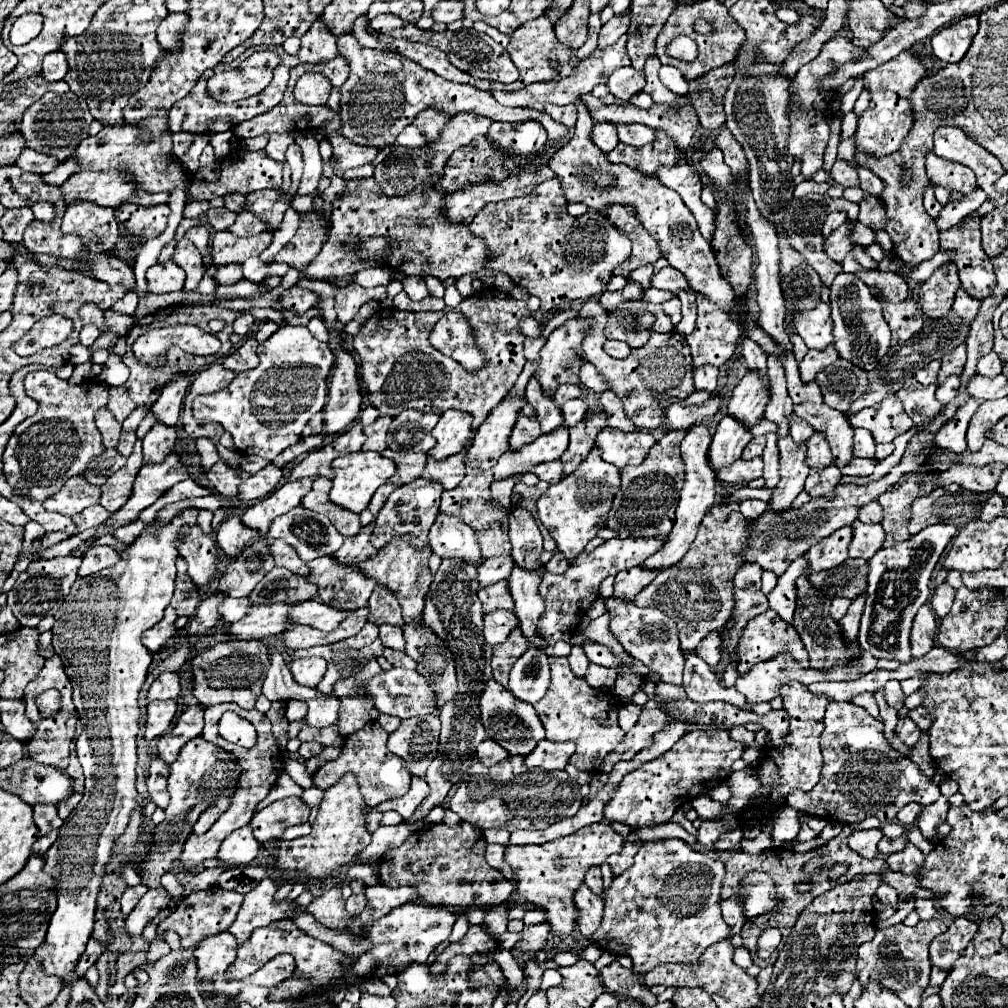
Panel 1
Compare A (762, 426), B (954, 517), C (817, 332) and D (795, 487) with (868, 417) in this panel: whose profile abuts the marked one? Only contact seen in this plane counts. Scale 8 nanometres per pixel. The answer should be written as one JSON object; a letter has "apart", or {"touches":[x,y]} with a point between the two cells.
{"A":"apart","B":"apart","C":"apart","D":"apart"}

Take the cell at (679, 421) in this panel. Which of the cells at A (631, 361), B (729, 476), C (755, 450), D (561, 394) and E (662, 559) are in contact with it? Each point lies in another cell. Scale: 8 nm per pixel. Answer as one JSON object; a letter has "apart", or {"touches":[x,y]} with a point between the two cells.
{"A":{"touches":[664,417]},"B":"apart","C":"apart","D":"apart","E":{"touches":[692,425]}}

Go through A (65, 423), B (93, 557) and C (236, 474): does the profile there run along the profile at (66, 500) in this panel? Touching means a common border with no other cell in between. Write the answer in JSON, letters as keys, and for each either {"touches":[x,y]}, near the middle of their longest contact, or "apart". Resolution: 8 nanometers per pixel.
{"A":{"touches":[61,487]},"B":"apart","C":"apart"}

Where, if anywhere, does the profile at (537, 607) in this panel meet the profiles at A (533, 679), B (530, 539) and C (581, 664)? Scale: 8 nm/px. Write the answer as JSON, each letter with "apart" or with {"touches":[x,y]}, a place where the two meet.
{"A":{"touches":[538,645]},"B":{"touches":[527,568]},"C":"apart"}

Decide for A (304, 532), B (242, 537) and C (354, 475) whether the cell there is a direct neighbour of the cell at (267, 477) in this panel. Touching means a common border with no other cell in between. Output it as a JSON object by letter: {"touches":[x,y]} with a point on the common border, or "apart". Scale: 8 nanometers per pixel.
{"A":"apart","B":"apart","C":"apart"}

